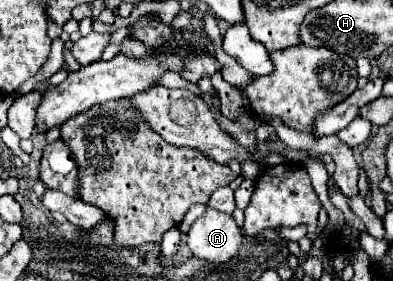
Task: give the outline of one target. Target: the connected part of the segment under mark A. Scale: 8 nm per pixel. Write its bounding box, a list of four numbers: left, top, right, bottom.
[187,207,243,263]

